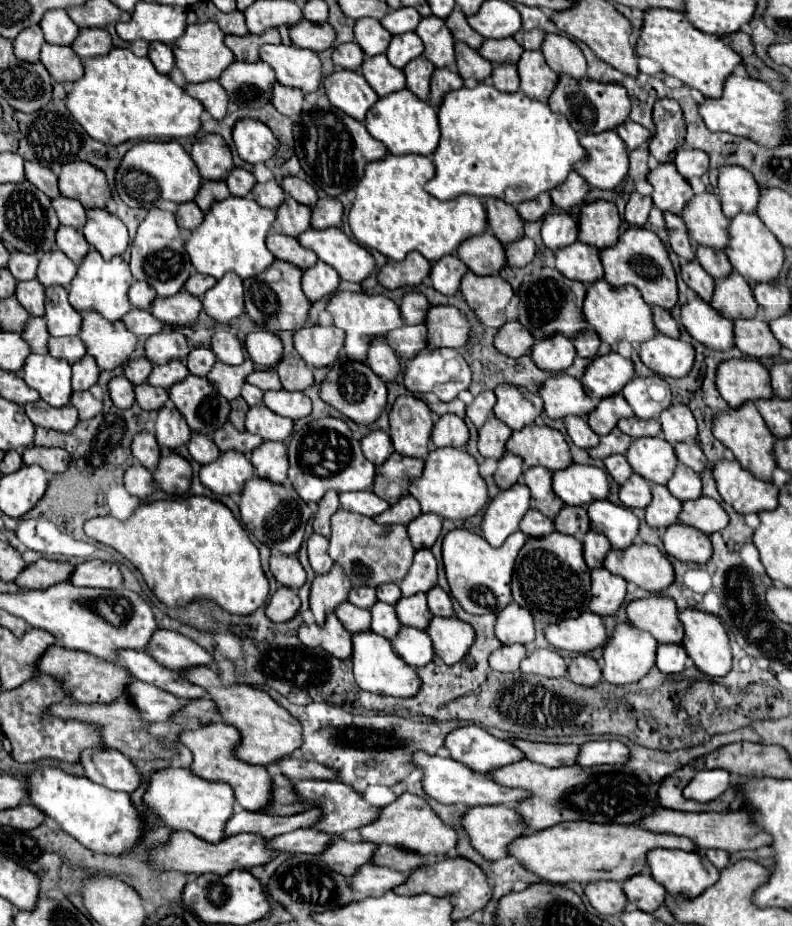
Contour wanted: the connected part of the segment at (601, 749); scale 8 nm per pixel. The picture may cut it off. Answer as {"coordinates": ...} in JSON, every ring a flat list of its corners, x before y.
{"coordinates":[[595,740,585,742,579,754,579,766,599,764,625,764,629,760,629,748,619,740]]}

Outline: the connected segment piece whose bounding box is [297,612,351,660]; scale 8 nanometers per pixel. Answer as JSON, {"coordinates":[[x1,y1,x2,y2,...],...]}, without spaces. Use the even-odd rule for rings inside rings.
{"coordinates":[[333,612,325,618,323,626,317,624,303,624,297,630,299,640,309,648,323,648,335,658,349,658,351,656,351,634,343,628,343,624,337,620]]}

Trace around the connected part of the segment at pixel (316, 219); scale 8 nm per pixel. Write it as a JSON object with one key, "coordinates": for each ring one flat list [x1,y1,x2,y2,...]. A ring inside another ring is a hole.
{"coordinates":[[323,198,311,208,311,228,323,230,329,226,341,226,343,204,337,198]]}

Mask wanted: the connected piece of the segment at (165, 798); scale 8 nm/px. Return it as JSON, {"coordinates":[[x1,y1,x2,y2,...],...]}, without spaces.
{"coordinates":[[165,768,155,772,143,800,145,806,173,830,189,830,207,842,225,838,225,824,229,816,233,816,235,806,235,796,229,784,201,780,191,770,183,768]]}

